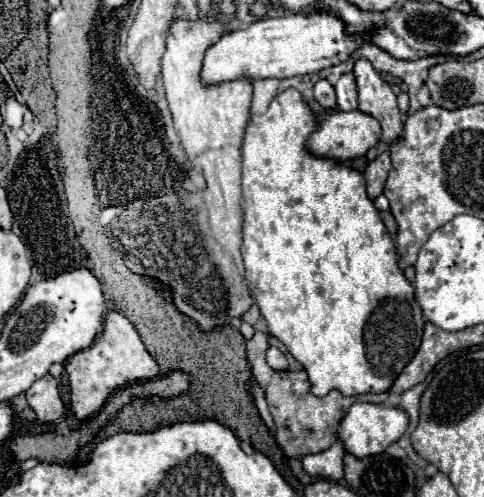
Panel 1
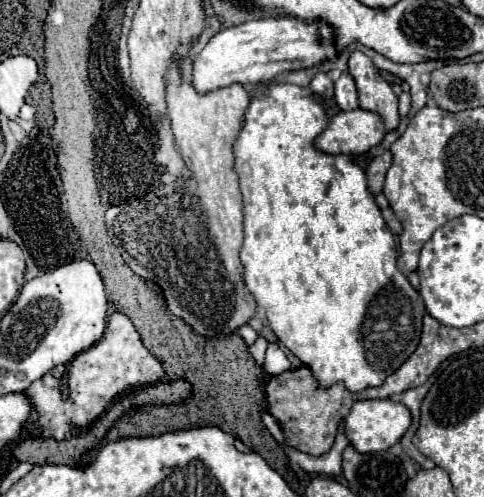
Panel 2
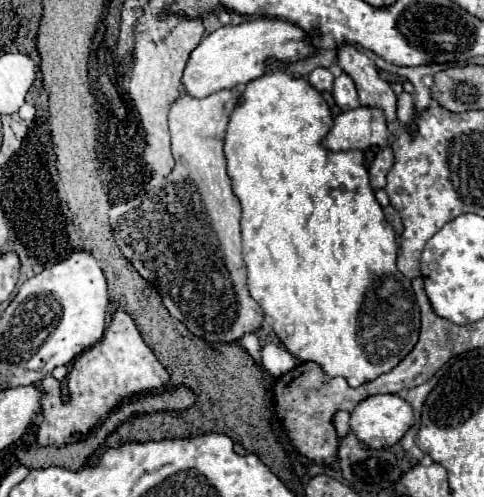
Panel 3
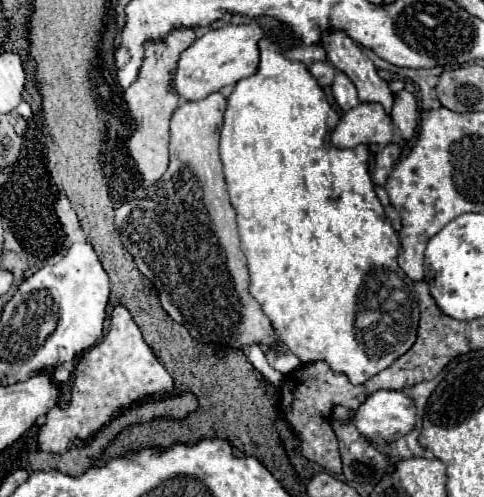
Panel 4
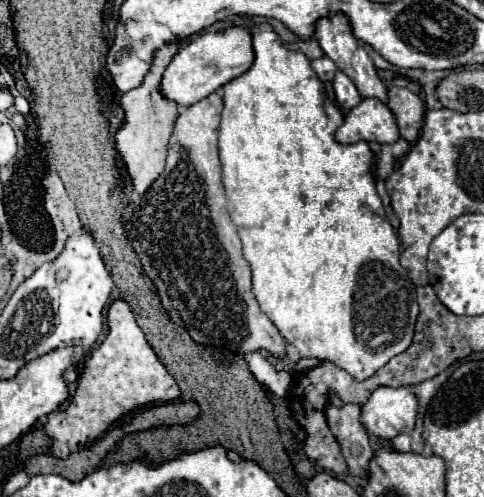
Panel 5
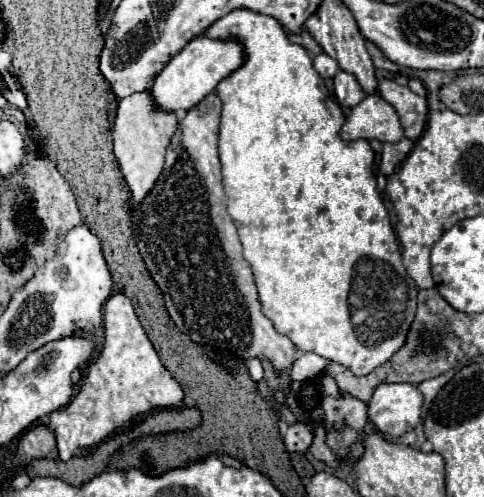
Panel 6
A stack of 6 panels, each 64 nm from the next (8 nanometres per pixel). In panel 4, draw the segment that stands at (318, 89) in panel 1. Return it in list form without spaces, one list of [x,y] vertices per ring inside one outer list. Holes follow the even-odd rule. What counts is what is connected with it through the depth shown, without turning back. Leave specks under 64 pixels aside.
[[[328,60],[326,62],[314,62],[310,66],[310,72],[318,80],[320,86],[330,86],[332,80],[334,80],[334,76],[336,76],[336,70],[334,70],[334,66]]]

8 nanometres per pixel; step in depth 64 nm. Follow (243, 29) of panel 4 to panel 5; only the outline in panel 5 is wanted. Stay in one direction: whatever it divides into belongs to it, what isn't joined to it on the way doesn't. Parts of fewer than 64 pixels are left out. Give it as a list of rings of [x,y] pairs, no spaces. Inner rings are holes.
[[[228,26],[220,32],[204,32],[190,40],[190,44],[180,46],[176,56],[164,70],[164,76],[160,80],[160,94],[168,100],[174,100],[178,106],[192,106],[216,92],[228,80],[244,74],[252,66],[252,60],[252,36],[244,28]]]

